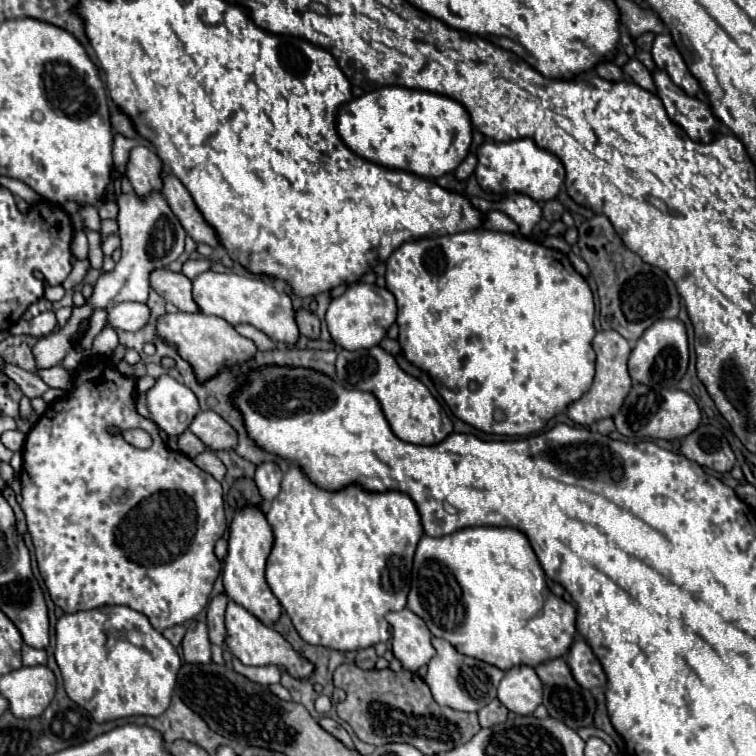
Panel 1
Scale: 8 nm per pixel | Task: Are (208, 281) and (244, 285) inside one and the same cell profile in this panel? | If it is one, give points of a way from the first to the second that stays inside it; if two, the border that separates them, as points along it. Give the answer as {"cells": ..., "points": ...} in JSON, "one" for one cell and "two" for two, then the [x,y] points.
{"cells":"one","points":[[226,291]]}

